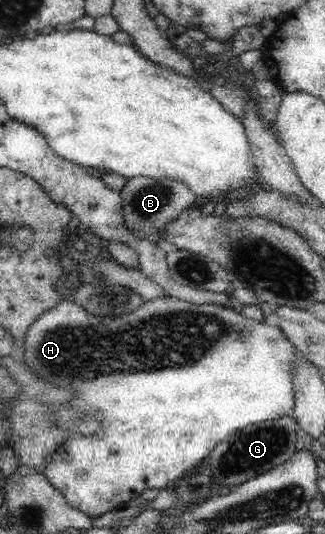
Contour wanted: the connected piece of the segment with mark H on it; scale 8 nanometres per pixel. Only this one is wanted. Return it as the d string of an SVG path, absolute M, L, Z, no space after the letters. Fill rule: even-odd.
M69 300L57 303L52 309L44 312L28 328L25 344L25 364L37 375L43 376L61 386L75 386L77 396L73 402L79 404L79 410L99 410L105 420L105 432L99 436L65 437L64 446L67 446L67 454L60 459L53 454L46 458L44 475L50 483L63 495L65 501L81 514L89 517L100 516L107 512L122 508L124 504L141 497L141 492L147 488L172 488L175 480L183 474L191 473L203 458L230 435L251 425L259 425L262 422L281 417L294 416L294 370L298 367L299 352L297 347L289 342L284 334L283 327L270 326L265 321L257 321L241 315L237 308L230 308L214 304L198 304L195 302L175 300L145 301L141 310L135 310L121 318L95 318L87 316L77 304Z

